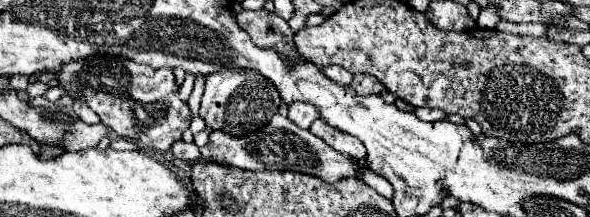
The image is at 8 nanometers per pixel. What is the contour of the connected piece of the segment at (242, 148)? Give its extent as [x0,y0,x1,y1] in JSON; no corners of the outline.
[200,114,366,184]

